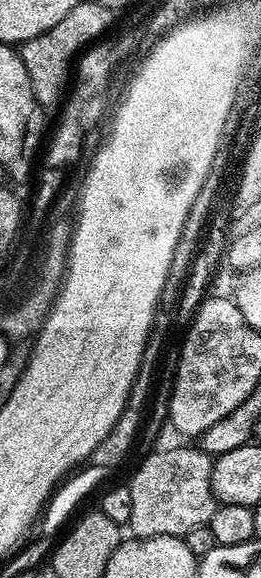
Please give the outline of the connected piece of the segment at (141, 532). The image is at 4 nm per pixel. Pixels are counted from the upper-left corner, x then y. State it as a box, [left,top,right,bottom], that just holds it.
[127,451,219,538]

